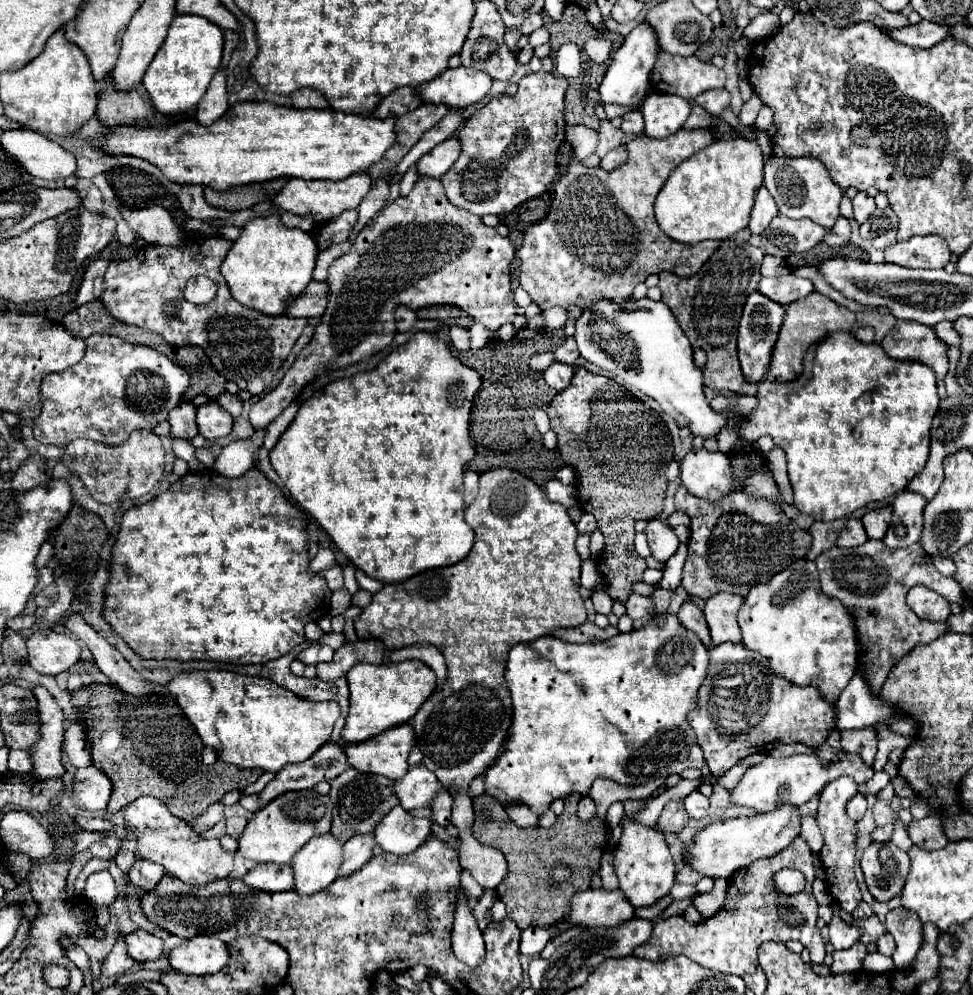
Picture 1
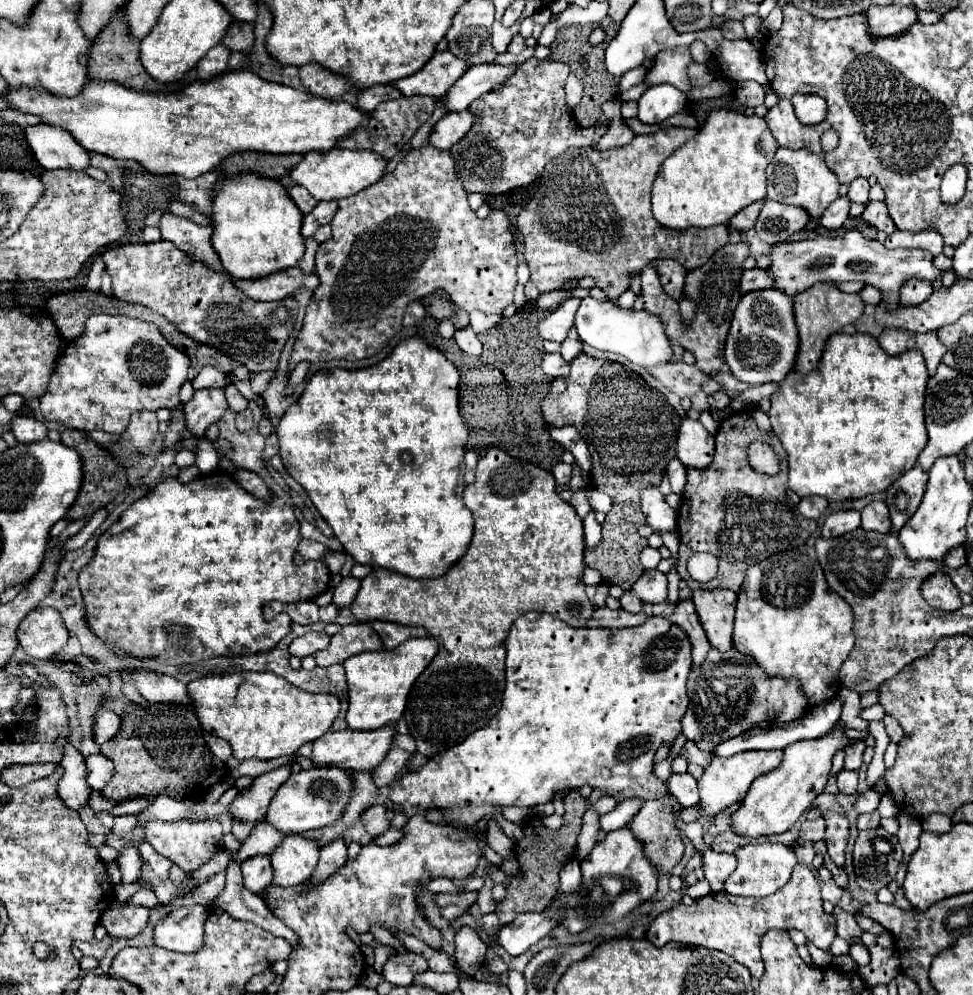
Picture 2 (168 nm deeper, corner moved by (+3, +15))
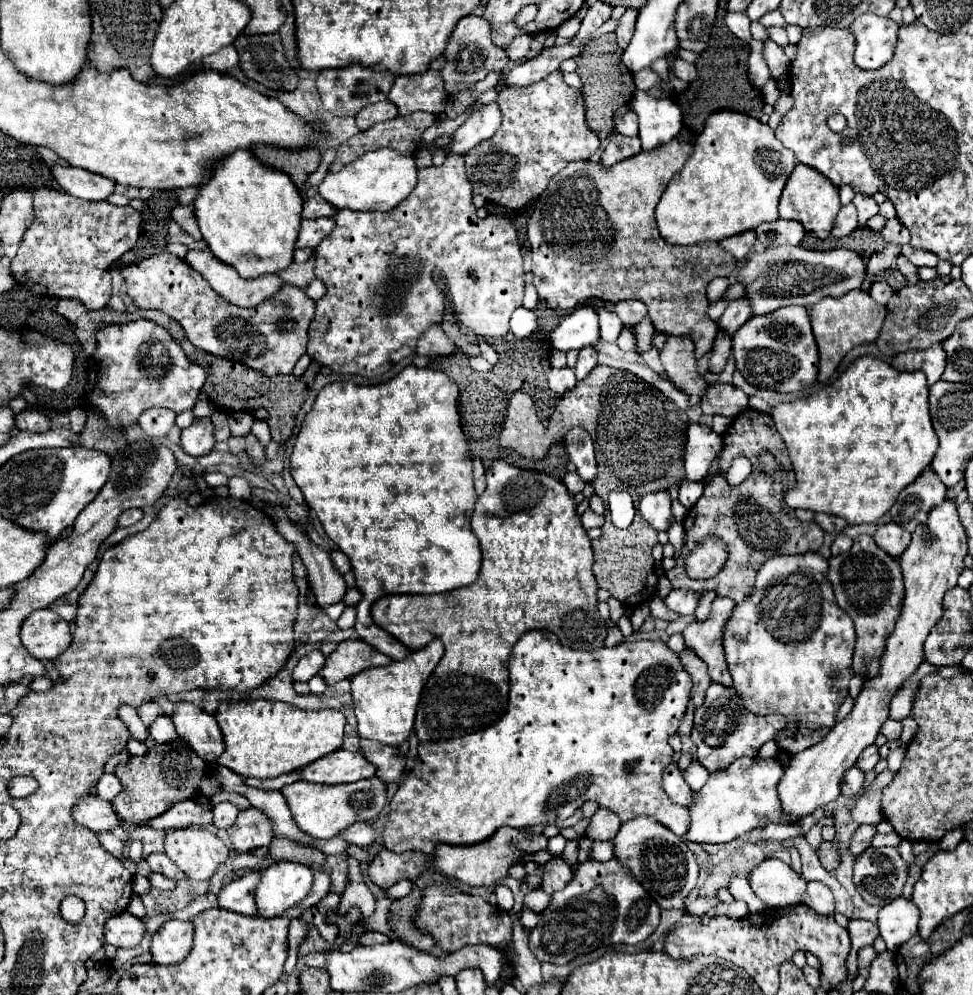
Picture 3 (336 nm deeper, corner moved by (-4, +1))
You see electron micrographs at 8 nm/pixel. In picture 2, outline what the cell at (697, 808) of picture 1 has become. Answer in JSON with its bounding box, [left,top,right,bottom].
[668,773,698,807]

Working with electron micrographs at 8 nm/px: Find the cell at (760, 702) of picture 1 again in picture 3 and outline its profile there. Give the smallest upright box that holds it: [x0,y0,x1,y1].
[691,683,785,771]

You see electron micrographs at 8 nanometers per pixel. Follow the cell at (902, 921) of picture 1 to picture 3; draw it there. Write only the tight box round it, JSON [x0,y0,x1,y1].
[879,897,919,953]

